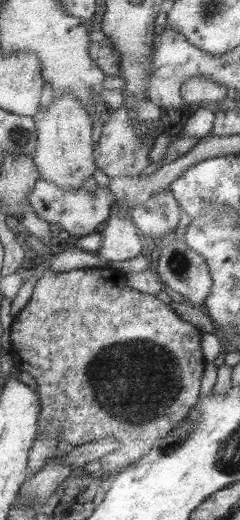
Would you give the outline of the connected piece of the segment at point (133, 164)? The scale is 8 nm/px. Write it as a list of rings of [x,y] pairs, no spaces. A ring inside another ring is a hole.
[[[123,107],[114,110],[114,115],[104,122],[101,127],[98,141],[94,142],[94,157],[97,168],[108,177],[116,176],[138,176],[149,163],[148,152],[151,145],[141,145],[138,142],[137,133],[134,133],[128,120],[125,120],[125,110]]]

